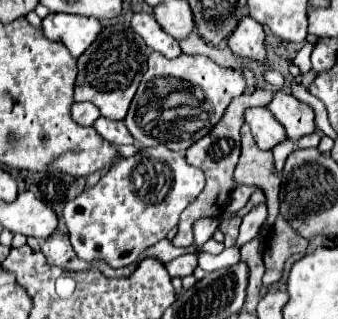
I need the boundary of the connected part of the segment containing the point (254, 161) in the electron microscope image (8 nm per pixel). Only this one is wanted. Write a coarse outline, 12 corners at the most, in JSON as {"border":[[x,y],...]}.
{"border":[[241,129],[241,159],[235,169],[239,185],[261,187],[268,218],[279,216],[281,175],[273,153],[261,151],[251,129]]}

